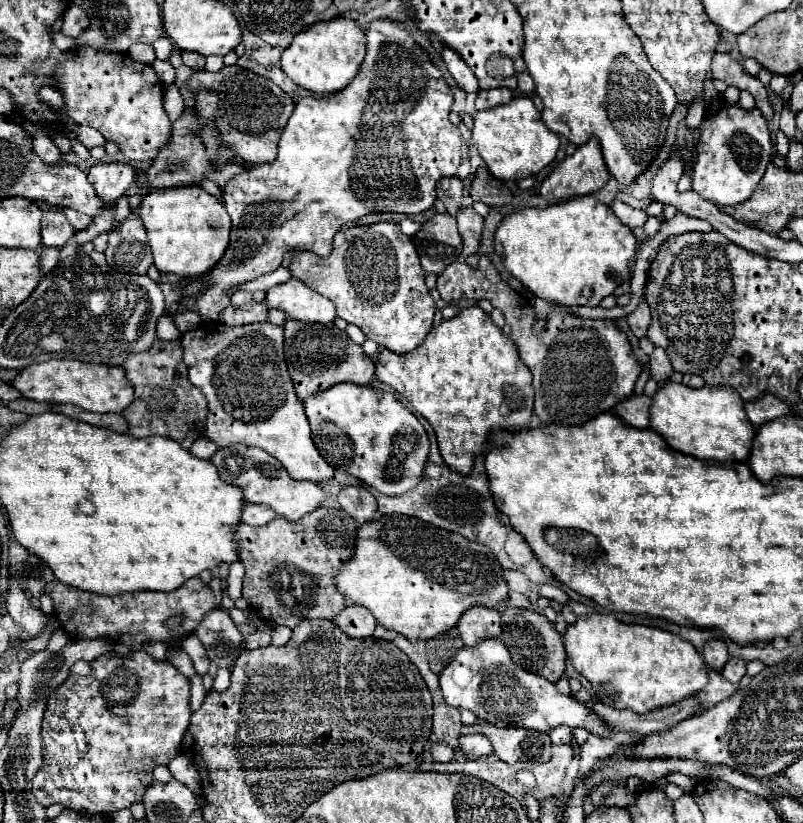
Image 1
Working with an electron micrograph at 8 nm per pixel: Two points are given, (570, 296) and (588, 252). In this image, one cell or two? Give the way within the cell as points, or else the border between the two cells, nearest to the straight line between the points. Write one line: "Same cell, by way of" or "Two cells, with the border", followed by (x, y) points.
Same cell, by way of (571, 270)

